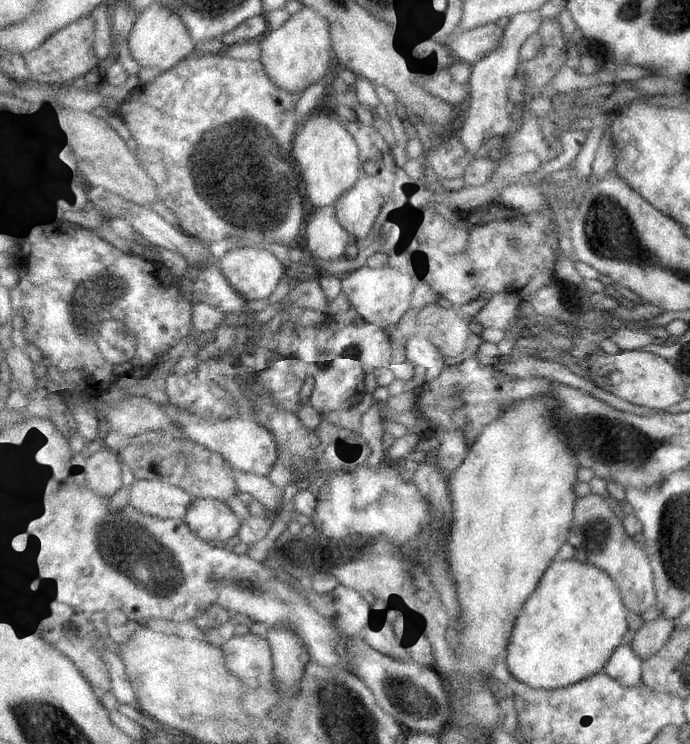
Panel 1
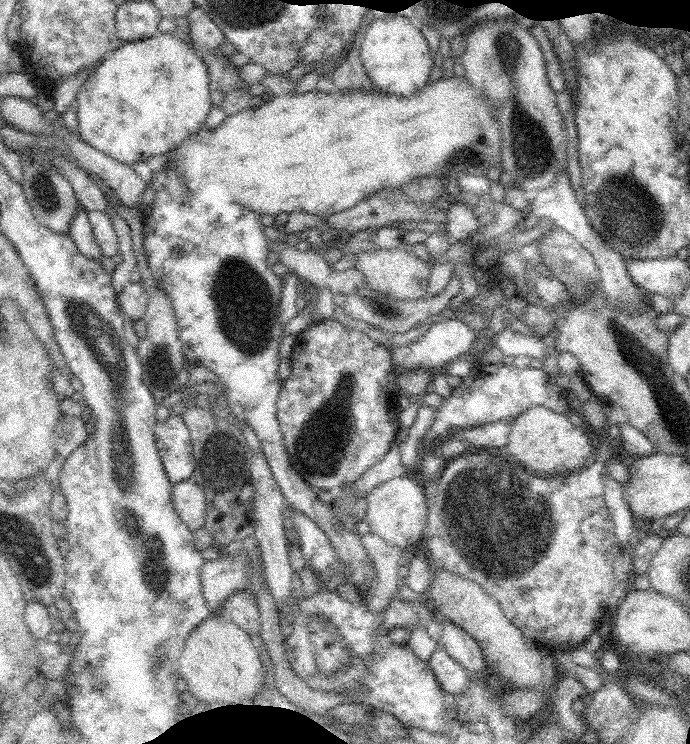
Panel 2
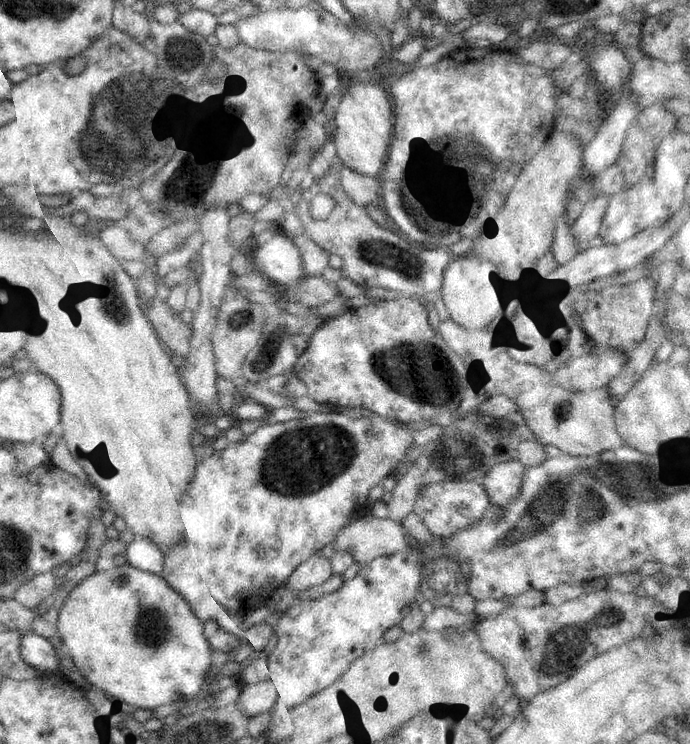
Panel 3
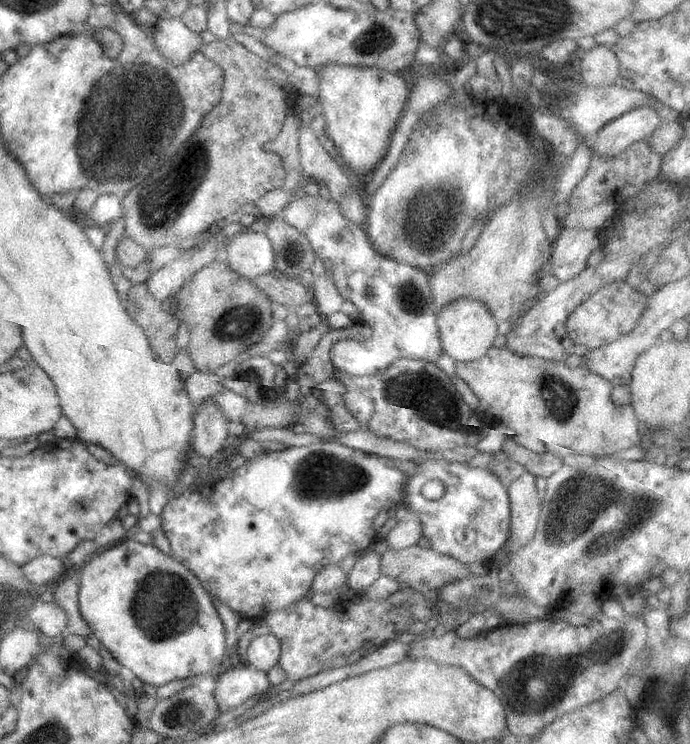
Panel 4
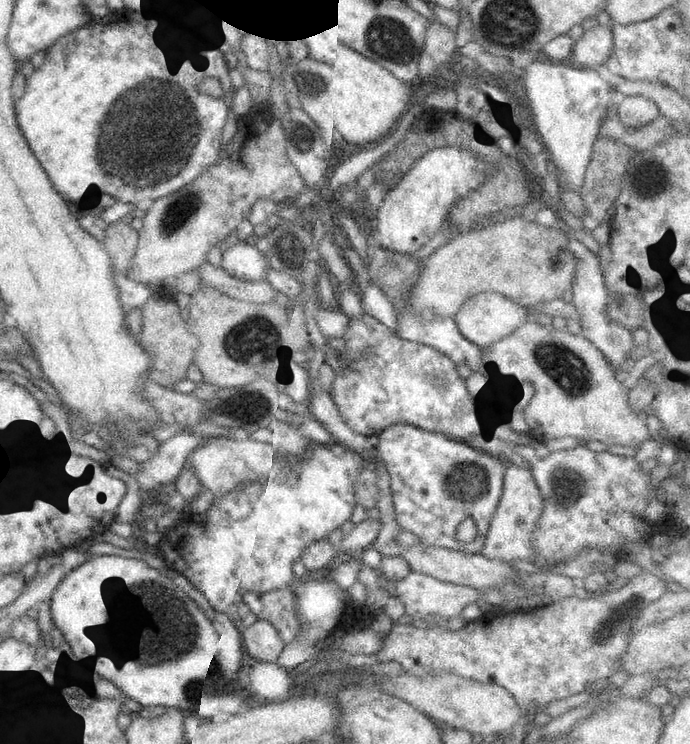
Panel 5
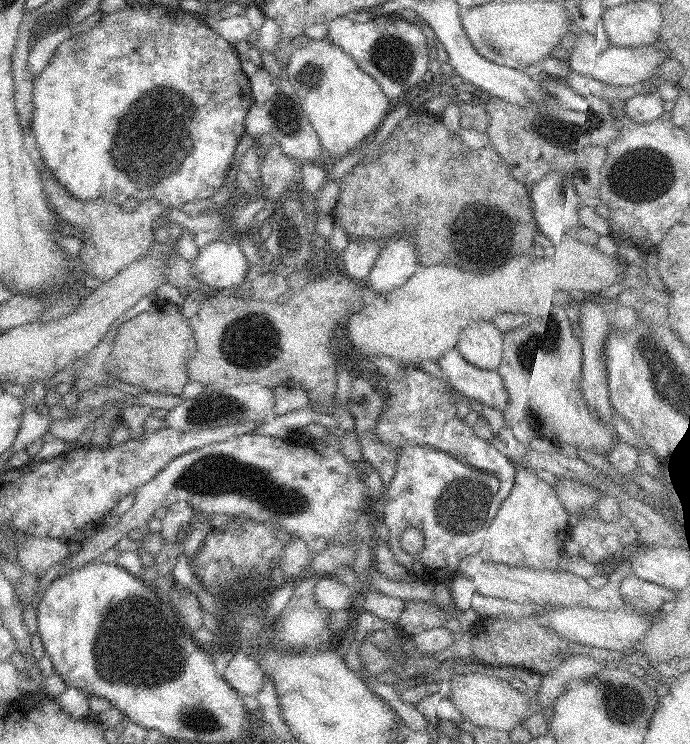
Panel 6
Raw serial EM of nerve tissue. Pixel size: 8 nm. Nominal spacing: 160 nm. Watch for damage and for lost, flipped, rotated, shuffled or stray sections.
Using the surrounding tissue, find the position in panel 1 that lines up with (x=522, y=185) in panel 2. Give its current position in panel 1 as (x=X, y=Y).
(x=580, y=242)

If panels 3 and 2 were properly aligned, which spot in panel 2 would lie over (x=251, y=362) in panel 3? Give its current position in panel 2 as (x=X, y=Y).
(x=363, y=280)

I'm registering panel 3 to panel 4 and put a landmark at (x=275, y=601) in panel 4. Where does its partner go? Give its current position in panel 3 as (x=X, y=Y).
(x=265, y=589)

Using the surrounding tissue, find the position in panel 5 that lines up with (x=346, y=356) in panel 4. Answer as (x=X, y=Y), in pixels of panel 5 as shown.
(x=355, y=340)

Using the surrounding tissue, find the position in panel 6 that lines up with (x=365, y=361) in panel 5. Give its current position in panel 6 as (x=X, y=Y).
(x=371, y=382)

